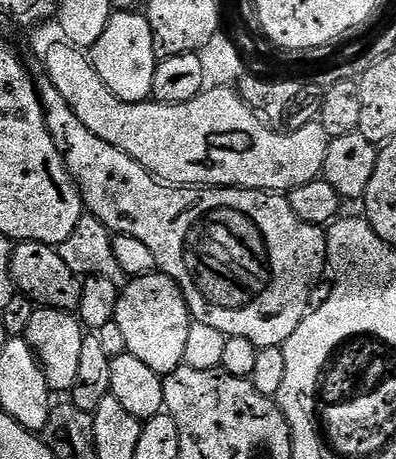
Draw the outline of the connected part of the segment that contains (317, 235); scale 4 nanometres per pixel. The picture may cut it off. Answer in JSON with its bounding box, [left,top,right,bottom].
[35,70,326,349]

